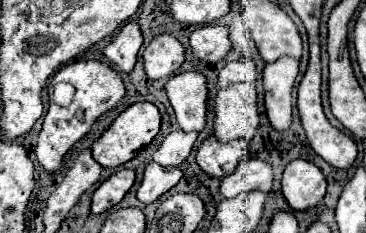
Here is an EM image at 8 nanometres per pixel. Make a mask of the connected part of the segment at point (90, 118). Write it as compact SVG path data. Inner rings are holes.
M78 60L78 62L70 62L66 66L62 66L48 84L48 94L52 96L52 88L58 82L70 82L76 88L74 100L70 102L70 106L62 108L58 104L52 102L50 98L50 106L48 112L44 116L42 122L42 130L38 134L38 144L36 144L36 158L38 162L48 170L48 172L56 172L62 164L64 154L74 146L74 142L78 142L90 128L92 124L98 120L100 114L112 110L124 96L124 82L120 78L118 72L114 72L108 64L102 64L98 60Z

